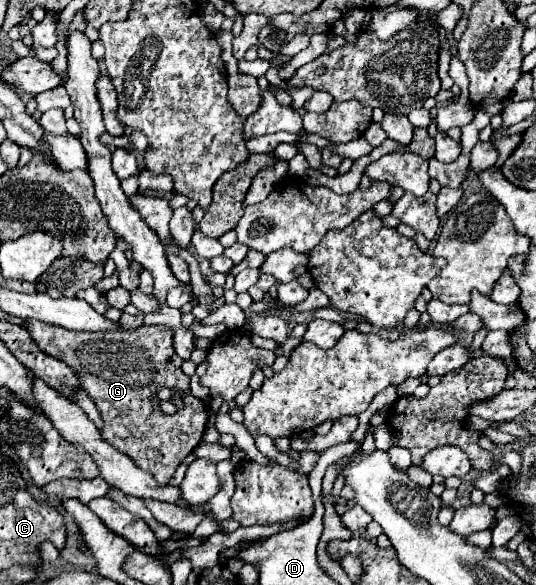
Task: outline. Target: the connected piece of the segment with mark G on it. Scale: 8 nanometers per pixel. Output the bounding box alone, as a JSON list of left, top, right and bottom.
[24,320,208,484]

